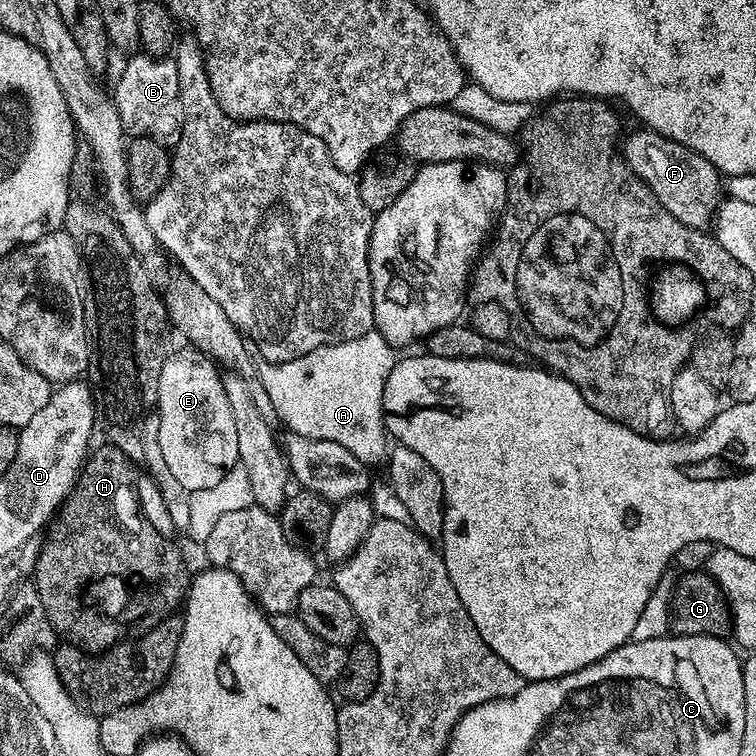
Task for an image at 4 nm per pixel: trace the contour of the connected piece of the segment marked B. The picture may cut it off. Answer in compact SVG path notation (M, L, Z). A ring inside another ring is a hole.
M136 54L124 68L124 73L116 80L116 92L114 99L118 118L122 118L122 126L129 137L145 136L154 138L159 144L165 146L175 146L180 141L180 127L184 124L182 114L182 102L180 101L180 91L178 90L178 70L175 59L157 58L147 54Z

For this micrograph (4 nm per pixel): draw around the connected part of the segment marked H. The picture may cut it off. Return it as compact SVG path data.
M103 447L97 452L95 449L85 459L84 467L76 477L76 485L51 521L48 537L43 537L40 545L40 557L34 573L34 585L45 607L46 618L52 616L57 628L92 647L111 644L125 632L139 631L155 624L179 600L181 593L188 593L190 583L190 571L184 565L179 550L172 545L173 541L158 534L158 530L154 530L154 526L150 526L140 513L133 461L122 454L122 450Z

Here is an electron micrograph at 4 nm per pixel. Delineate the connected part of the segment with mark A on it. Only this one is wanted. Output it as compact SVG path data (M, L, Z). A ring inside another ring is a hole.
M373 330L350 342L338 342L322 346L318 350L310 350L310 354L302 354L302 358L294 358L290 362L261 363L258 380L264 385L266 394L270 394L277 421L281 425L284 423L289 433L326 442L338 442L338 446L346 446L346 450L350 450L350 454L354 454L354 458L358 458L363 464L383 465L390 452L390 437L384 427L382 394L384 380L390 378L390 370L398 359L396 352L397 349L388 344L380 332Z

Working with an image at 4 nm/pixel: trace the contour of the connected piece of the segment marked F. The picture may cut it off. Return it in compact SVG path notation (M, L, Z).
M639 130L623 137L622 159L634 173L687 226L707 229L713 223L717 208L722 203L722 173L709 160L702 158L685 144L674 142L651 130Z

